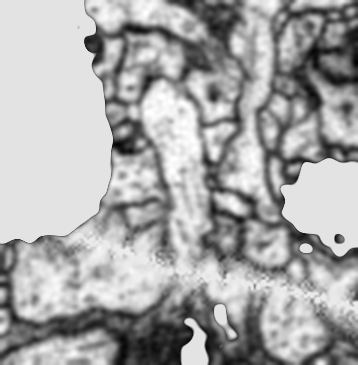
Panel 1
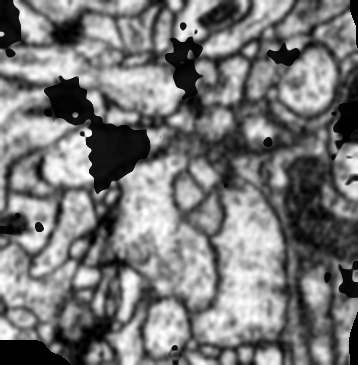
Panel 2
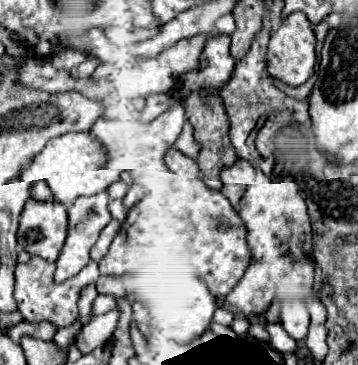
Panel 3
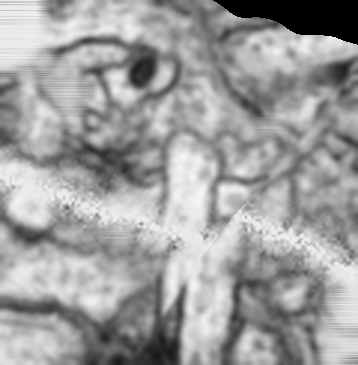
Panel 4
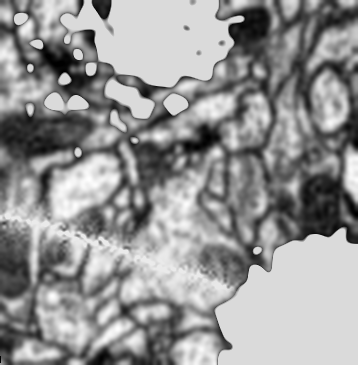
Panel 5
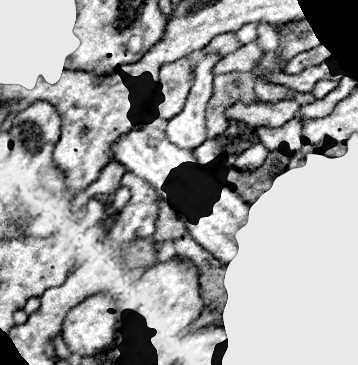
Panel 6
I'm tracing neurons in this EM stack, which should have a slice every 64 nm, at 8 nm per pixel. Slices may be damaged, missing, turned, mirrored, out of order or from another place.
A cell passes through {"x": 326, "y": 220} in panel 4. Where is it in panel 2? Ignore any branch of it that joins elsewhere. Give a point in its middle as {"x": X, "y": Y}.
{"x": 163, "y": 26}

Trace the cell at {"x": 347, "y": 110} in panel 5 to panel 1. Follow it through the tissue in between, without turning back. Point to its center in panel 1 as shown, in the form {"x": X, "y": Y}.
{"x": 288, "y": 331}

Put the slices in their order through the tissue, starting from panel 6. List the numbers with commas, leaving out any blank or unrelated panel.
6, 4, 1, 2, 3, 5

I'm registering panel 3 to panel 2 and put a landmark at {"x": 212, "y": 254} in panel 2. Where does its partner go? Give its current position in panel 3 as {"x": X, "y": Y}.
{"x": 231, "y": 226}

